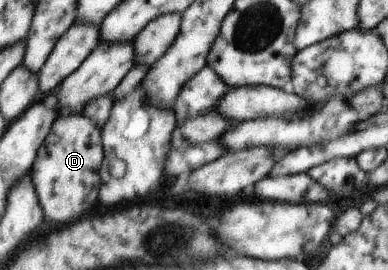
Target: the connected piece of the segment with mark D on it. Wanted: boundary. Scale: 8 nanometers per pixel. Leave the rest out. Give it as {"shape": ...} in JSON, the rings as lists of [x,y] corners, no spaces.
{"shape":[[[63,114],[53,125],[49,138],[45,140],[43,148],[39,150],[39,158],[35,161],[33,168],[33,182],[39,194],[39,200],[45,216],[51,224],[71,224],[77,222],[81,216],[89,214],[93,206],[97,204],[97,196],[100,196],[102,176],[100,174],[104,161],[104,128],[99,128],[91,118],[84,114]]]}

